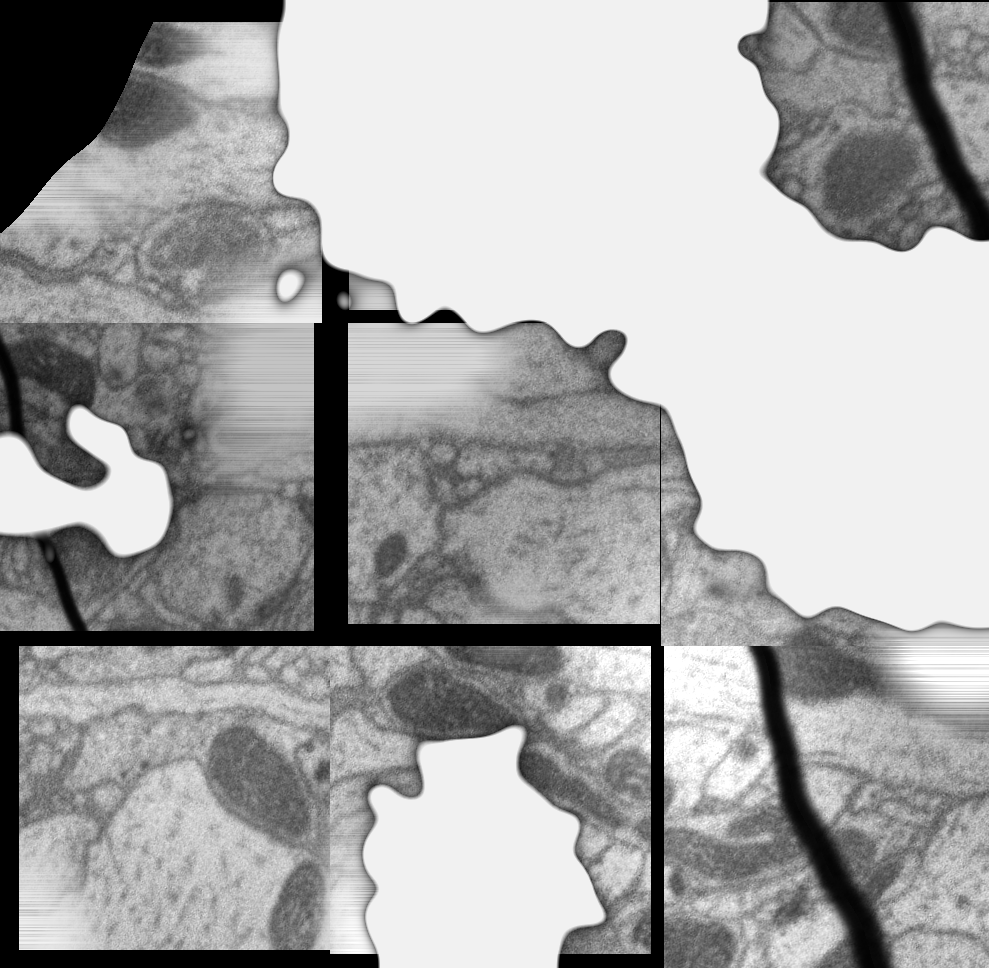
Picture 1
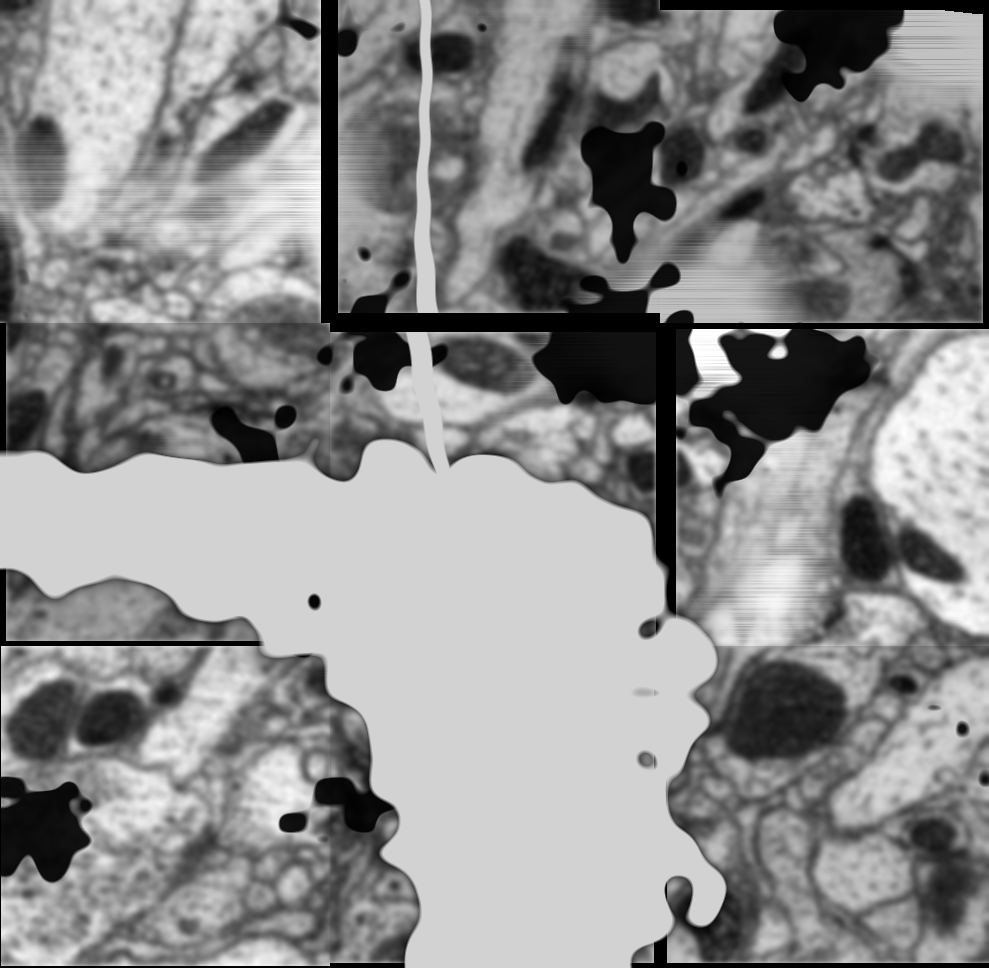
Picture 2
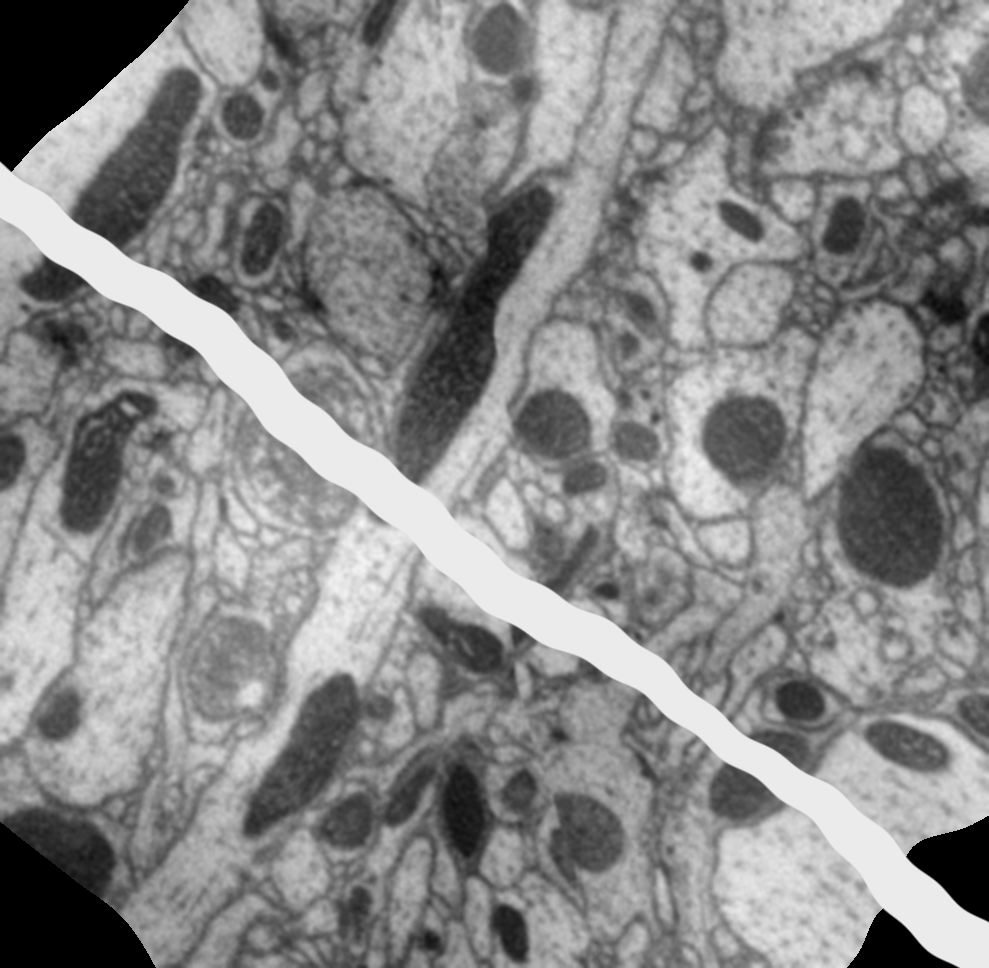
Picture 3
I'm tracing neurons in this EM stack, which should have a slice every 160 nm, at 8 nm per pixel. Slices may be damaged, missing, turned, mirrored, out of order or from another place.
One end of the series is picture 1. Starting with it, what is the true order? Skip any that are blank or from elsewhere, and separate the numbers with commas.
1, 3, 2

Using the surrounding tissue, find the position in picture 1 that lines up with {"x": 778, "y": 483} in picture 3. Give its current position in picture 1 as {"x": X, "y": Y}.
{"x": 871, "y": 54}

